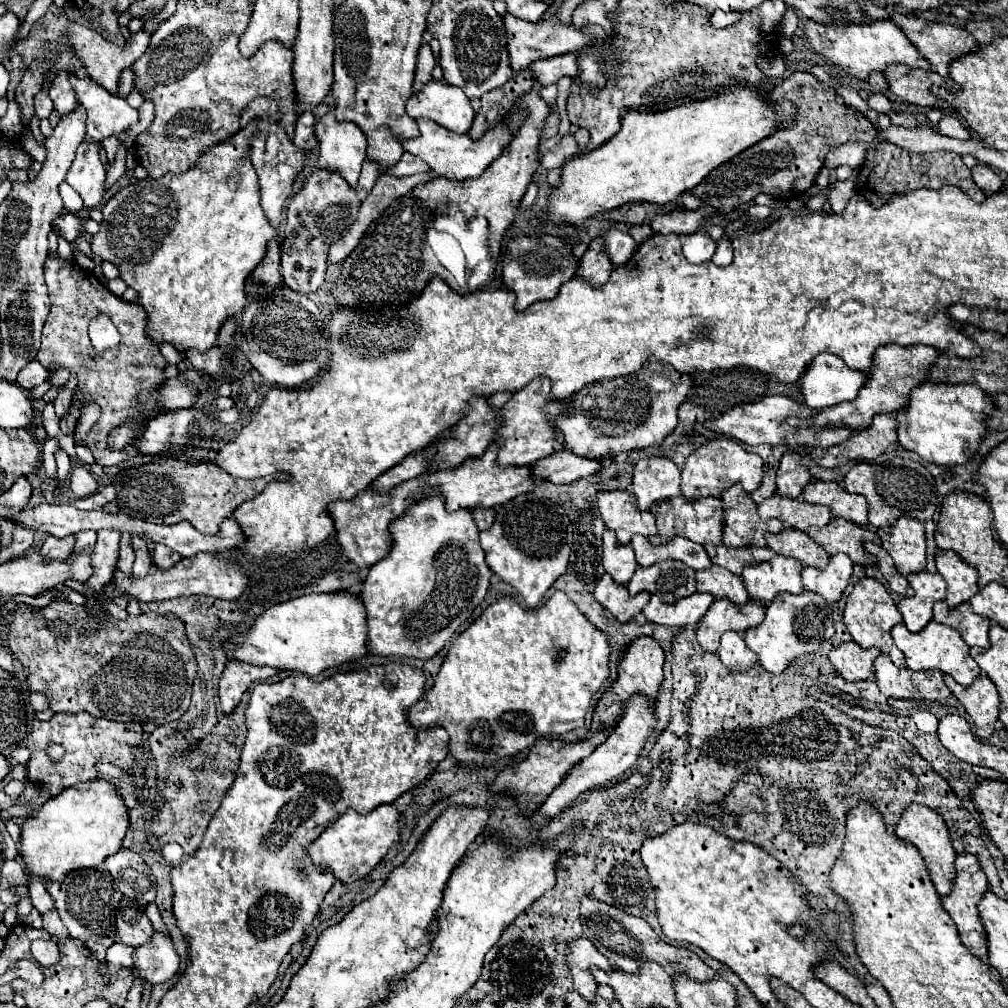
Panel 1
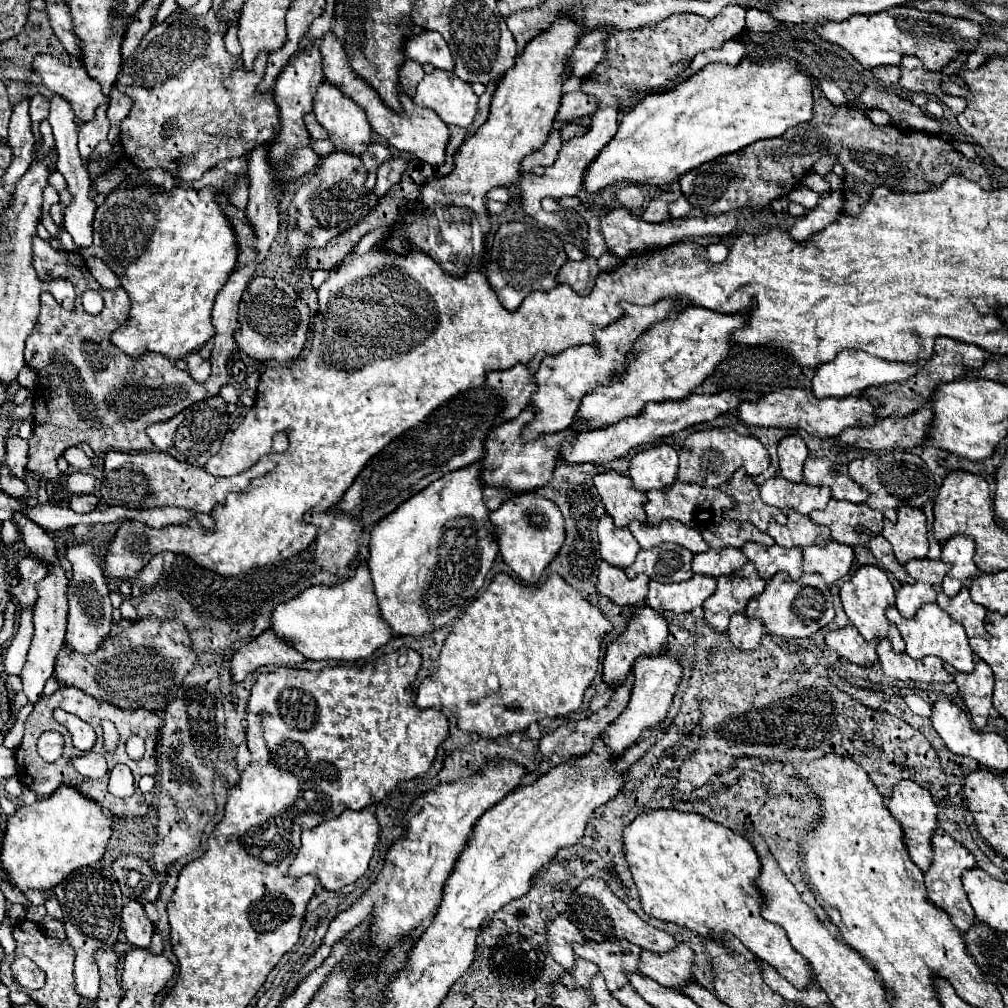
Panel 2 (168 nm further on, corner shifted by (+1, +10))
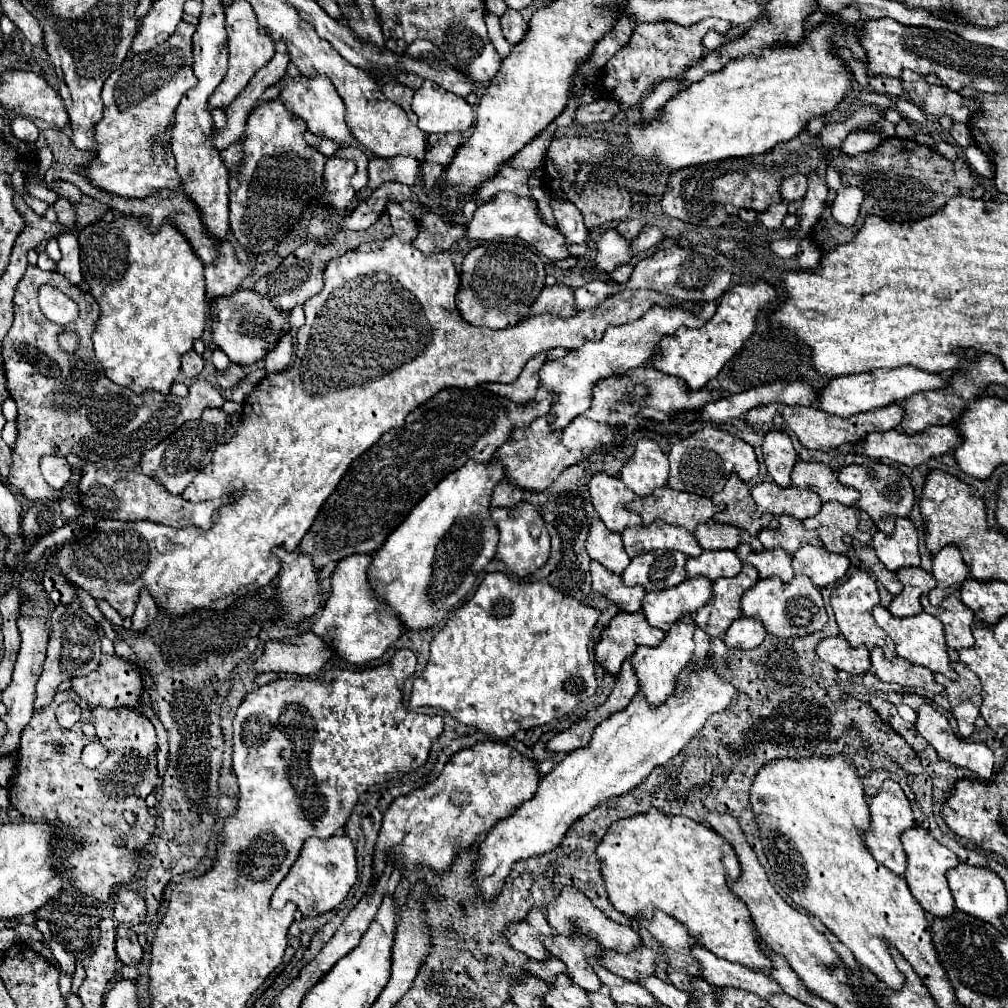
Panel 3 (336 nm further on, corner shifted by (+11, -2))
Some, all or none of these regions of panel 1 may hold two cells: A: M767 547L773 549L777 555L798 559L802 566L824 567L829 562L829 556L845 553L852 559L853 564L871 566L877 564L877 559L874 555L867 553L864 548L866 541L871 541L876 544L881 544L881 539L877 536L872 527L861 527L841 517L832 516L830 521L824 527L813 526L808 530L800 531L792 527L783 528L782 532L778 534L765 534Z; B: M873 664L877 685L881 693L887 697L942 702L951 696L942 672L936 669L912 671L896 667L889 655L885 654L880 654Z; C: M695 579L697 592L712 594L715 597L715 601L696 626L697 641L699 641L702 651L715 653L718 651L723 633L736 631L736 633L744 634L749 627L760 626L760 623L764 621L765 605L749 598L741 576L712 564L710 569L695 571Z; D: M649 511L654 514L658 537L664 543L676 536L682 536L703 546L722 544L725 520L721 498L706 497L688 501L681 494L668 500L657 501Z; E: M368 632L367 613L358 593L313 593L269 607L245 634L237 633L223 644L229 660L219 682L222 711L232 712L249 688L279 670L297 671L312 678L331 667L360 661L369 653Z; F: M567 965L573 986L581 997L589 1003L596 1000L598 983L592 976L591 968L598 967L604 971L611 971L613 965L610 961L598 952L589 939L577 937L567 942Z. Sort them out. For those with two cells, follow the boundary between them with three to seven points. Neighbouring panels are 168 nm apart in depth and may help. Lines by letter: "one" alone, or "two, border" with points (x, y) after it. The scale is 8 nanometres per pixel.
A: two, border (804, 532), (817, 542), (829, 555)
B: one
C: two, border (715, 598), (727, 597), (738, 604), (742, 604), (749, 599)
D: one
E: two, border (229, 658), (238, 658), (252, 664), (266, 664), (279, 669)
F: one

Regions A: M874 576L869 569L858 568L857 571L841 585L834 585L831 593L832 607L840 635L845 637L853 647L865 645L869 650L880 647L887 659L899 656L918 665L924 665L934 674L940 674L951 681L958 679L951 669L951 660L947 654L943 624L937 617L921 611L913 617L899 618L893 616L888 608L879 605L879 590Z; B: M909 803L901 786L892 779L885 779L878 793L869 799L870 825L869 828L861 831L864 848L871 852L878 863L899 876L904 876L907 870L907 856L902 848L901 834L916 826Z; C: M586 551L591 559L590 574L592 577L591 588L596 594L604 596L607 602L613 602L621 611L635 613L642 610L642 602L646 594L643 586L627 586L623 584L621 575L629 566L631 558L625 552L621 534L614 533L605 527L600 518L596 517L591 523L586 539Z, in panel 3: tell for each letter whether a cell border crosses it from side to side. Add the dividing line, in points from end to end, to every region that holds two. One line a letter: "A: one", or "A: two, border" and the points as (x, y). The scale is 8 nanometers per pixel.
A: two, border (878, 603), (871, 611), (872, 617), (875, 623), (892, 641), (896, 655)
B: one
C: two, border (591, 560), (597, 560), (620, 576)

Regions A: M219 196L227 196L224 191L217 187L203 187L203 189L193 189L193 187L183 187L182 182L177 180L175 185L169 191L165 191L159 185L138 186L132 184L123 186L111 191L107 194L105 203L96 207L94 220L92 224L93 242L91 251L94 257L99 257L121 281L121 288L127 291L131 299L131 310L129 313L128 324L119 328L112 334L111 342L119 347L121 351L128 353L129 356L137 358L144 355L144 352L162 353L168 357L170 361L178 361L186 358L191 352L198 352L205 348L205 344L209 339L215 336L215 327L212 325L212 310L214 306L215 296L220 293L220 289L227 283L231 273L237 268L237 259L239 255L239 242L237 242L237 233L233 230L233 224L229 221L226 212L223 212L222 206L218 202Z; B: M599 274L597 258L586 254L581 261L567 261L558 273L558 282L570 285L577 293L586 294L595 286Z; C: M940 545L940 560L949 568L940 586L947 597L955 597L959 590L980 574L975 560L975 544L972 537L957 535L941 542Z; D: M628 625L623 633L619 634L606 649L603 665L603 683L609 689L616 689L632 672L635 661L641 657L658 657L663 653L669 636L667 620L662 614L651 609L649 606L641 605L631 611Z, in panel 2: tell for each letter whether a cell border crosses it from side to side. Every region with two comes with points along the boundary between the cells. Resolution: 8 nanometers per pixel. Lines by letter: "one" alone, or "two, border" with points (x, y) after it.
A: one
B: one
C: one
D: one

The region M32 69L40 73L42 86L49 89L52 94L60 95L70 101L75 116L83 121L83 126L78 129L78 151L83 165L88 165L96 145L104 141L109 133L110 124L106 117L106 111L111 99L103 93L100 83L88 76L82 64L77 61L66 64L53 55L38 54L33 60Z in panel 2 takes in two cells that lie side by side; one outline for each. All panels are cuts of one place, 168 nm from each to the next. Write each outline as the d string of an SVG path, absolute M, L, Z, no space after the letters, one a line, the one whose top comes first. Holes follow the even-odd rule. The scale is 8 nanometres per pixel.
M38 54L33 60L32 69L39 72L42 78L42 86L49 89L54 95L65 97L70 101L71 107L74 109L75 116L83 122L94 121L95 113L98 107L109 104L111 99L102 91L102 86L96 79L88 76L87 71L82 67L81 63L72 61L66 64L49 54Z
M108 104L99 106L94 121L83 122L83 126L78 129L78 151L84 166L91 161L90 157L94 154L96 145L104 141L109 133L107 108Z

